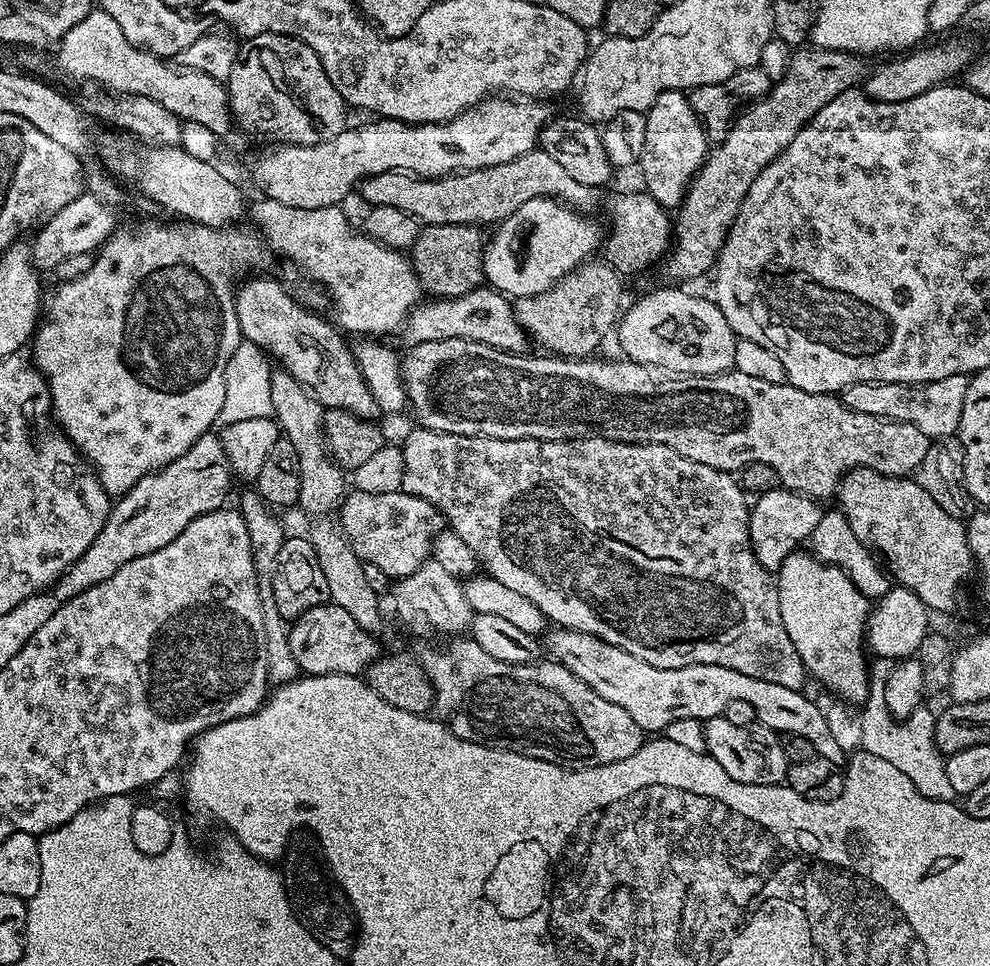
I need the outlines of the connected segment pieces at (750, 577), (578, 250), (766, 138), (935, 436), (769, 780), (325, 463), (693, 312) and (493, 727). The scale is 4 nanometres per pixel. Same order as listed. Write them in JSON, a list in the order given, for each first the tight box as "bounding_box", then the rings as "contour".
[{"bounding_box":[401,426,806,690],"contour":[[[419,426],[413,429],[402,443],[404,473],[401,489],[436,507],[447,527],[458,533],[462,542],[470,546],[470,550],[474,550],[483,571],[502,582],[502,586],[522,594],[522,598],[530,598],[530,602],[542,610],[545,621],[562,628],[572,628],[576,632],[594,634],[634,654],[634,658],[650,662],[650,666],[678,668],[710,663],[738,670],[752,678],[776,682],[781,686],[799,690],[805,687],[806,669],[802,658],[798,658],[798,650],[794,650],[794,642],[790,642],[790,634],[786,634],[786,626],[782,624],[782,610],[773,573],[763,568],[752,553],[752,542],[748,538],[749,497],[733,473],[714,470],[714,466],[694,462],[694,458],[686,458],[665,444],[627,444],[621,440],[609,440],[599,434],[589,434],[574,440],[507,440],[435,432]]]},{"bounding_box":[484,198,602,298],"contour":[[[530,198],[523,206],[518,206],[514,214],[495,225],[496,232],[484,245],[484,278],[496,291],[504,293],[509,298],[521,296],[537,296],[550,290],[563,276],[569,276],[574,269],[580,267],[596,252],[596,247],[602,244],[602,228],[595,224],[583,211],[568,207],[559,200]]]},{"bounding_box":[666,46,865,282],"contour":[[[804,46],[792,56],[792,61],[788,64],[788,69],[784,72],[784,77],[778,79],[771,85],[768,95],[755,101],[751,105],[749,112],[743,112],[735,119],[735,122],[729,127],[725,134],[725,140],[717,143],[709,151],[707,158],[704,159],[704,165],[697,172],[692,180],[692,185],[688,188],[688,193],[684,196],[684,201],[680,204],[678,211],[674,216],[674,243],[666,256],[666,265],[668,264],[669,281],[684,282],[680,280],[696,280],[699,276],[704,276],[713,271],[717,260],[720,258],[720,251],[738,218],[738,210],[750,190],[754,186],[754,178],[766,170],[772,162],[778,159],[781,154],[798,138],[798,132],[805,128],[838,94],[851,92],[865,79],[864,72],[865,57],[856,56],[852,52],[839,52],[829,48],[817,48],[815,46]]]},{"bounding_box":[842,374,969,441],"contour":[[[954,374],[933,384],[871,384],[862,382],[844,389],[842,399],[850,410],[874,414],[887,420],[910,422],[933,441],[952,438],[960,431],[962,406],[966,402],[969,377]]]},{"bounding_box":[704,715,790,785],"contour":[[[723,715],[712,717],[705,721],[704,741],[707,744],[707,755],[715,758],[726,770],[726,774],[736,782],[744,782],[746,785],[774,785],[787,779],[790,765],[784,743],[779,733],[760,723],[737,726],[727,721]]]},{"bounding_box":[270,370,346,516],"contour":[[[283,370],[273,371],[270,398],[272,416],[280,426],[283,439],[288,440],[298,453],[298,468],[302,474],[299,507],[312,516],[328,516],[331,512],[333,515],[346,495],[346,472],[332,459],[324,440],[325,409],[289,372]]]},{"bounding_box":[618,286,737,376],"contour":[[[668,286],[658,292],[644,296],[632,309],[625,311],[618,320],[620,344],[624,347],[623,355],[635,364],[651,364],[657,370],[667,370],[672,374],[687,374],[689,376],[717,376],[732,368],[734,362],[734,346],[737,335],[726,322],[720,307],[711,299],[703,300],[700,296],[691,296],[683,292],[683,287]]]},{"bounding_box":[422,639,646,768],"contour":[[[464,639],[461,644],[445,652],[428,648],[422,655],[424,669],[432,689],[436,691],[435,715],[451,732],[458,734],[458,738],[560,764],[564,768],[593,768],[610,762],[622,762],[622,758],[630,758],[630,754],[646,743],[644,729],[634,722],[634,718],[630,718],[630,714],[626,714],[626,710],[622,710],[622,706],[606,702],[602,694],[586,686],[586,682],[566,670],[566,666],[555,662],[498,662],[498,658],[490,658],[490,654],[486,654],[476,640]]]}]

